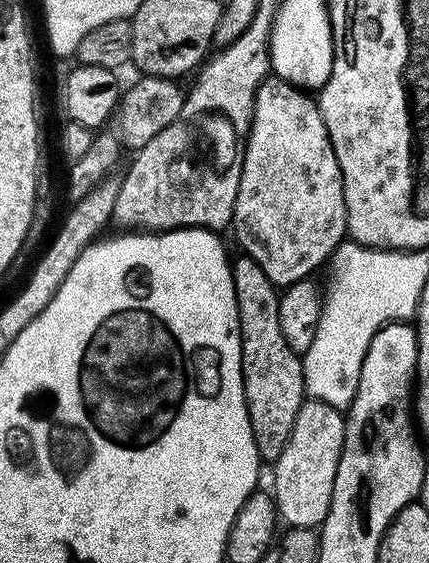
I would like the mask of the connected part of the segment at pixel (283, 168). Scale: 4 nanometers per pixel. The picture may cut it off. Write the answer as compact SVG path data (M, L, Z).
M268 77L263 84L255 90L255 104L253 105L253 117L251 128L247 134L247 147L243 151L243 168L241 169L241 185L237 189L237 201L235 202L235 218L233 220L233 232L235 239L243 246L242 250L261 269L265 269L265 277L273 281L276 288L292 287L301 280L314 276L319 266L326 264L335 254L339 244L344 242L347 235L347 210L345 209L345 193L343 192L343 178L341 169L337 165L337 157L333 153L333 145L329 141L329 133L325 129L325 121L319 112L318 102L306 90L294 87L292 83L285 82L278 77Z

